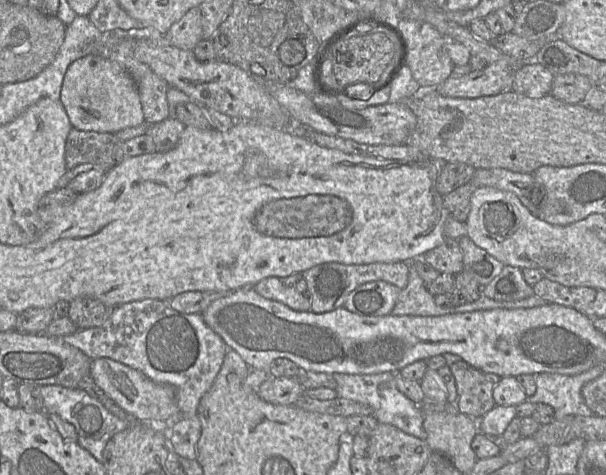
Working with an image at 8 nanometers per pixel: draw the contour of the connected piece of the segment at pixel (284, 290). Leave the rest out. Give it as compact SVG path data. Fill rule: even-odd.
M294 273L286 277L268 277L253 288L264 298L279 301L295 311L310 311L310 293L300 292L298 283L302 279L301 273Z

